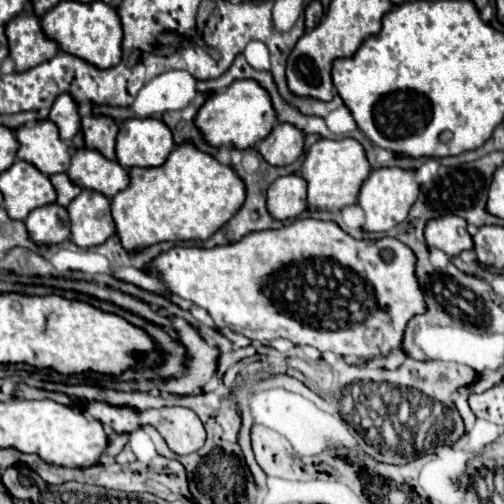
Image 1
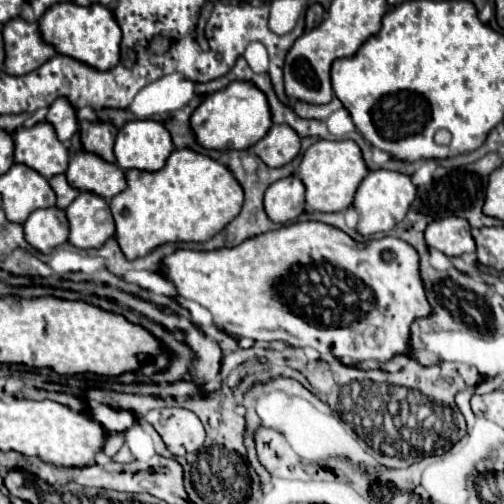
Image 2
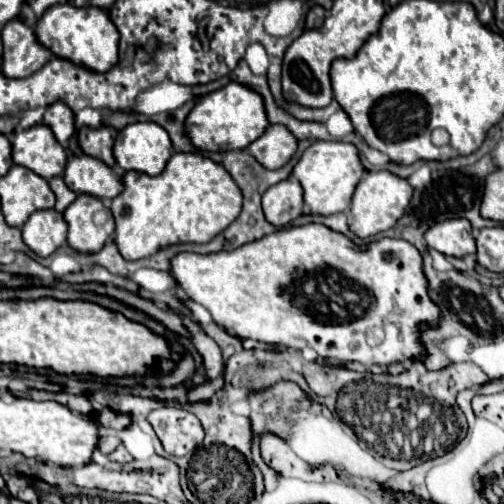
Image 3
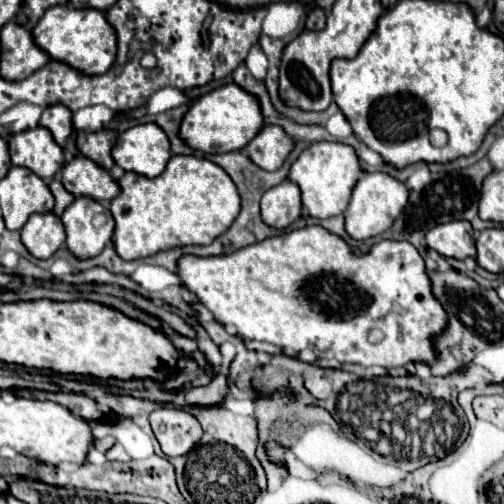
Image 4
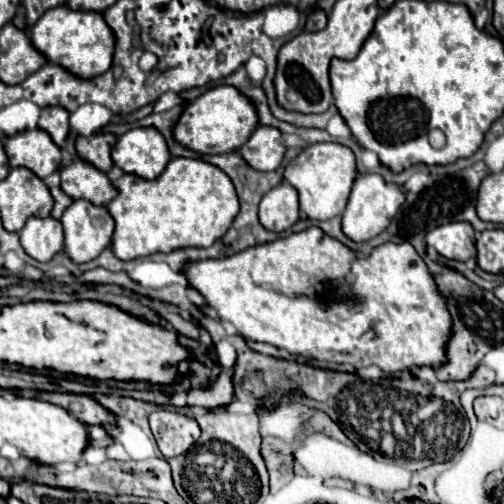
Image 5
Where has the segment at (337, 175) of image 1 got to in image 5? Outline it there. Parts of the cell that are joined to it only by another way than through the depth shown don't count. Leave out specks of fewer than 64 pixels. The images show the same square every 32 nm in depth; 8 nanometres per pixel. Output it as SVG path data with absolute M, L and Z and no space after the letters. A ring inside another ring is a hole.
M336 142L312 144L296 160L284 168L282 182L290 184L298 192L300 212L310 220L328 220L340 216L346 208L350 188L356 180L356 158L350 148Z

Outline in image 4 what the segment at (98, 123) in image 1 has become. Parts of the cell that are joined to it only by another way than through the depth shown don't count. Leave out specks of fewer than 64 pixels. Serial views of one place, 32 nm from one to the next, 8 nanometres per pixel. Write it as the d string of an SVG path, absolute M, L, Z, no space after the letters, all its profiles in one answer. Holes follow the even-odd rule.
M100 130L100 132L92 132L92 134L78 132L76 148L82 156L94 160L104 170L110 170L114 166L110 150L112 150L116 138L118 138L118 134L112 130Z

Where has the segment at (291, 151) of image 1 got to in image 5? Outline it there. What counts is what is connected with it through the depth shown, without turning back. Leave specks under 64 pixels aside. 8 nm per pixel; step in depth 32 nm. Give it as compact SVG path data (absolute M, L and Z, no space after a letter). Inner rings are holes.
M256 126L250 138L236 150L236 154L254 170L276 170L284 158L286 148L280 144L280 132L272 126Z

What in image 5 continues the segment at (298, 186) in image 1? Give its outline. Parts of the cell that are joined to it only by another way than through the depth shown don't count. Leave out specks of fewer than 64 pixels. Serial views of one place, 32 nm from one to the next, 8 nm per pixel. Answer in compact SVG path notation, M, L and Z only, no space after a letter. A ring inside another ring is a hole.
M282 182L272 188L260 202L260 224L270 232L286 232L298 220L298 194L296 190Z

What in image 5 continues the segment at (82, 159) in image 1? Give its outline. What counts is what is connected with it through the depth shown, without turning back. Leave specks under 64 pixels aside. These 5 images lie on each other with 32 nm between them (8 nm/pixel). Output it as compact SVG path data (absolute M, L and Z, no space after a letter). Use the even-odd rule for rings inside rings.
M70 162L60 170L60 176L60 188L72 200L88 200L96 206L106 206L116 196L116 190L110 184L108 176L88 162Z

